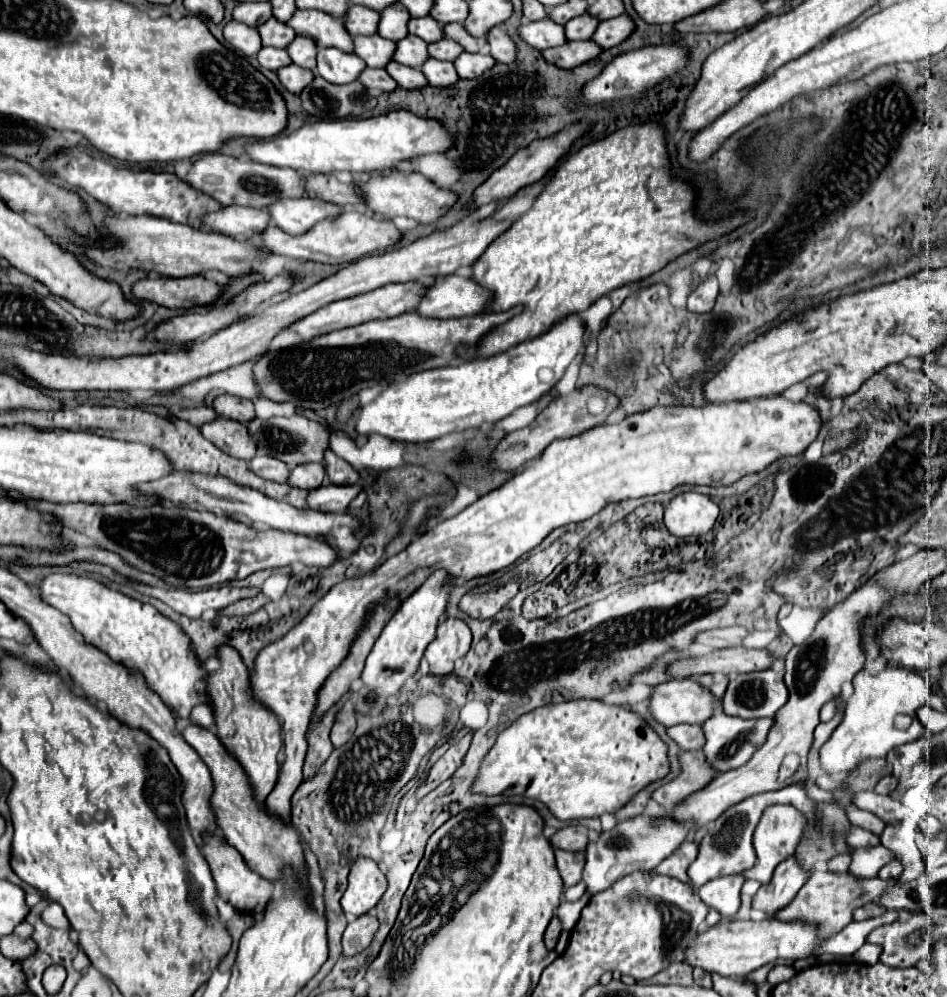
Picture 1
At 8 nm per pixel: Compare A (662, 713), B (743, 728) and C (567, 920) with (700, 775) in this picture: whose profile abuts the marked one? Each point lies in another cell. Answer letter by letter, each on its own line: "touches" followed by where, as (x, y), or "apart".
A: apart
B: touches (707, 762)
C: apart

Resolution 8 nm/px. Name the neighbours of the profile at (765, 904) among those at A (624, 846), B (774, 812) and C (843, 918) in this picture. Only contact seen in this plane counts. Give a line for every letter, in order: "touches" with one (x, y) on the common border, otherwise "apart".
A: apart
B: touches (776, 869)
C: touches (794, 896)

